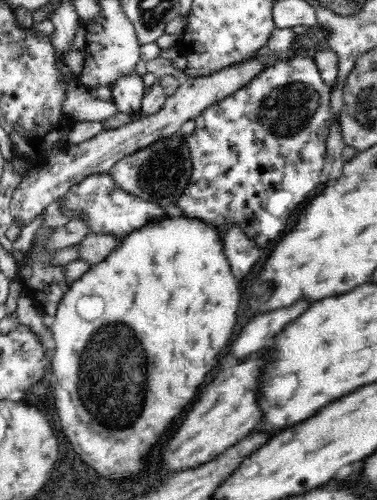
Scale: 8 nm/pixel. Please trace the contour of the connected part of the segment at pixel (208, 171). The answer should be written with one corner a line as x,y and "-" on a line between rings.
296,55
294,58
278,61
272,68
260,72
260,75
258,75
256,79
252,79
248,85
242,87
239,91
207,107
206,111
196,120
196,125
198,126
193,129
193,132
186,139
188,142
192,169
190,171
190,179
188,179
188,186
184,193
176,199
172,210
178,216
200,220
216,228
216,232
218,232
220,238
224,238
227,229
232,226
232,228
242,230
256,246
272,247
272,243
276,243
276,241
272,241
272,239
278,239
278,237
288,229
286,225
290,223
290,219
294,219
294,213
296,213
294,209
300,209
300,207
306,205
306,201
312,197
312,195
306,195
306,193
312,193
314,189
318,189
320,185
326,183
322,169
324,167
327,148
327,137
329,136
330,127
332,126
331,119
333,113
330,105
331,91
332,88
327,86
322,80
322,77
320,77
320,71
318,71
318,67
316,67
314,57

